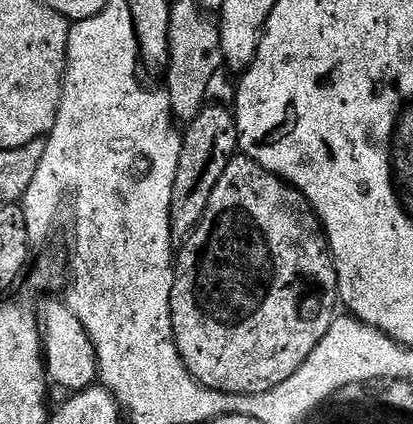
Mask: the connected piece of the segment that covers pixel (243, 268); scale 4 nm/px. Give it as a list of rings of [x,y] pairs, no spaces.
[[[237,154],[222,170],[222,178],[218,178],[218,186],[214,186],[214,194],[210,194],[210,202],[206,206],[206,214],[198,222],[198,226],[187,240],[183,241],[181,250],[174,260],[172,278],[172,329],[178,346],[178,354],[182,362],[190,370],[190,374],[202,386],[219,392],[229,392],[235,396],[262,394],[266,390],[274,390],[281,382],[286,382],[306,358],[310,358],[310,350],[322,342],[322,334],[330,330],[333,320],[338,315],[338,278],[336,263],[332,260],[332,251],[328,248],[328,235],[316,217],[315,210],[308,205],[308,200],[298,189],[281,180],[272,172],[258,166],[256,160],[246,155]]]

